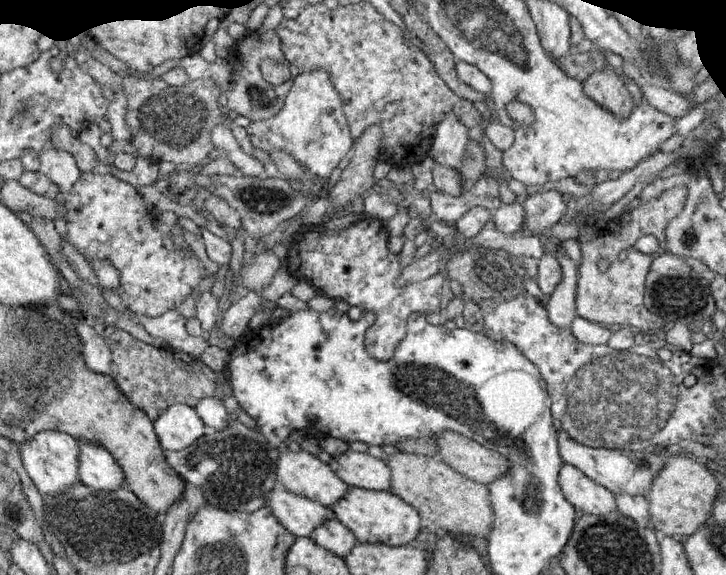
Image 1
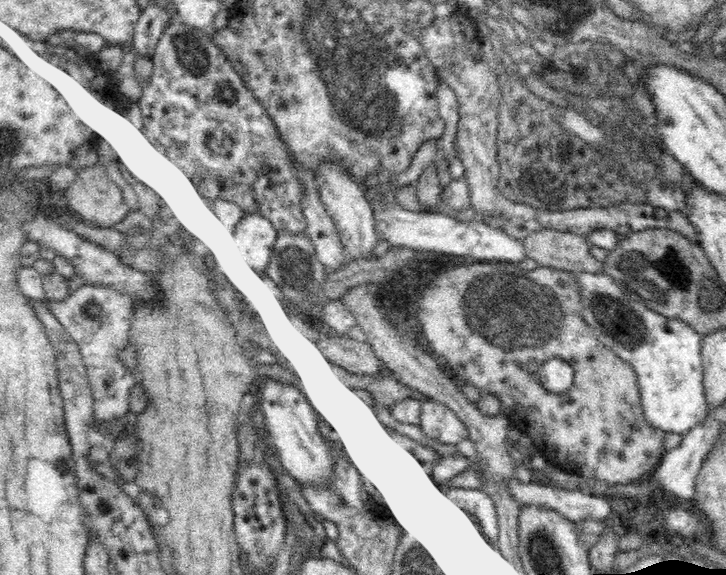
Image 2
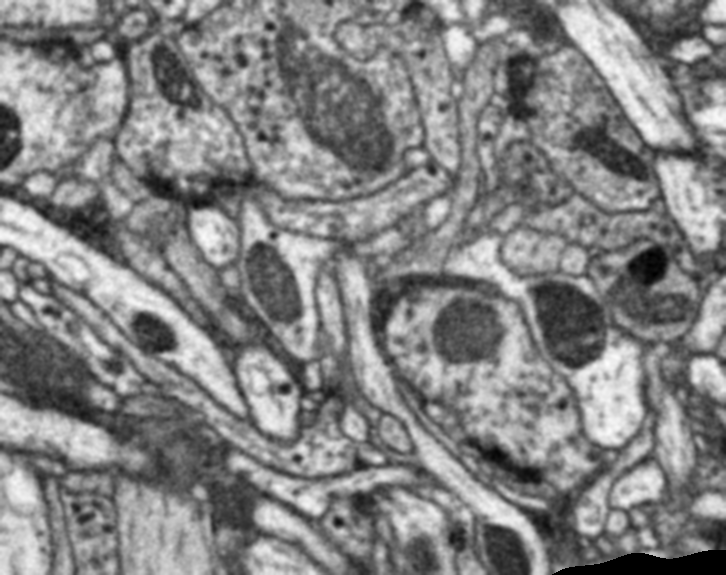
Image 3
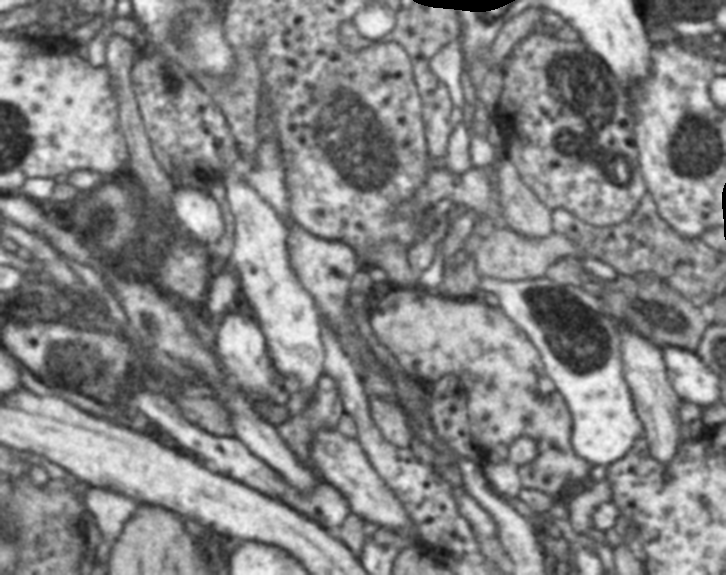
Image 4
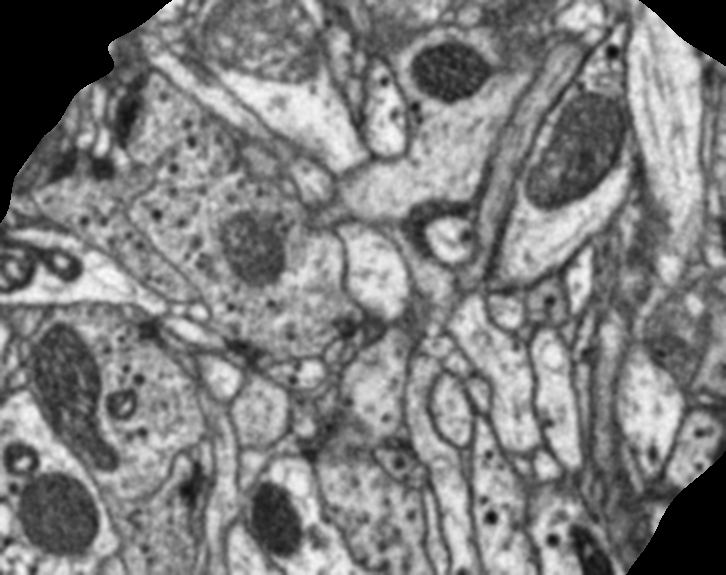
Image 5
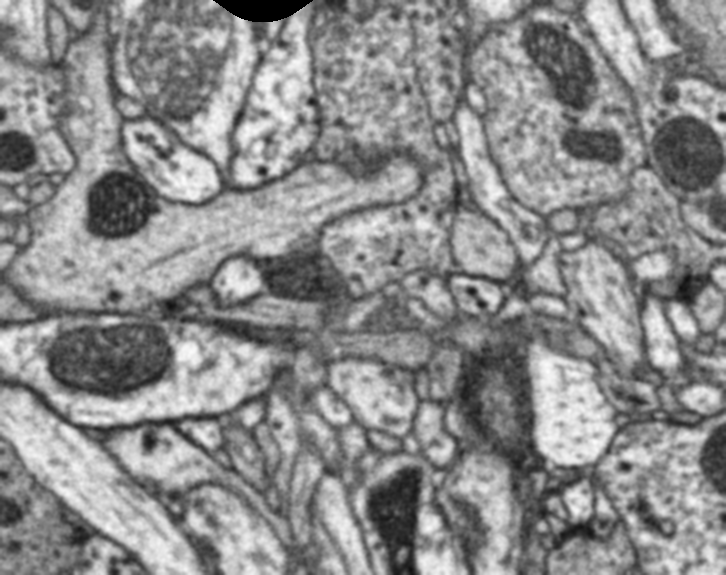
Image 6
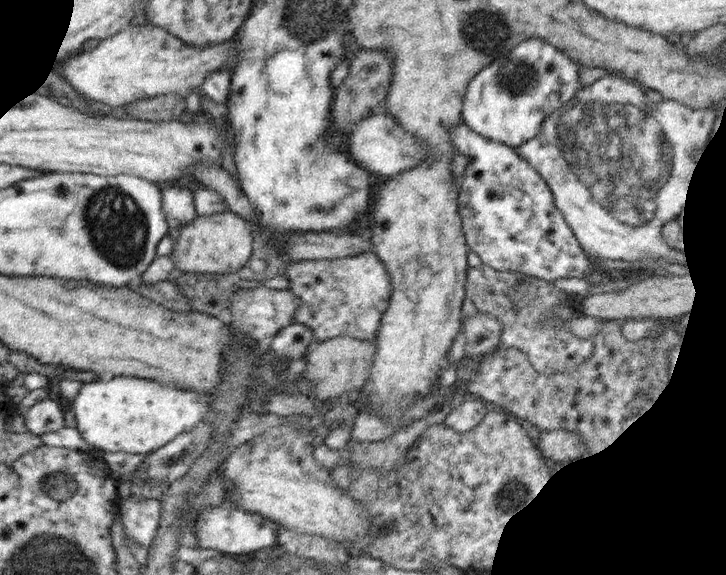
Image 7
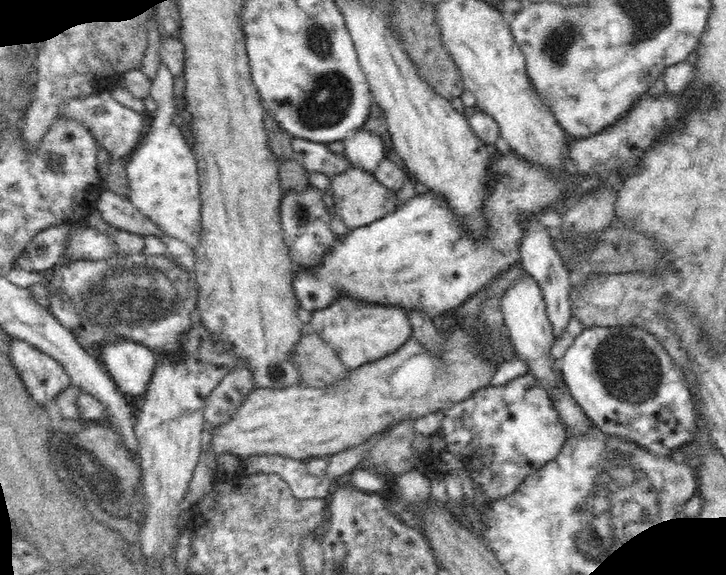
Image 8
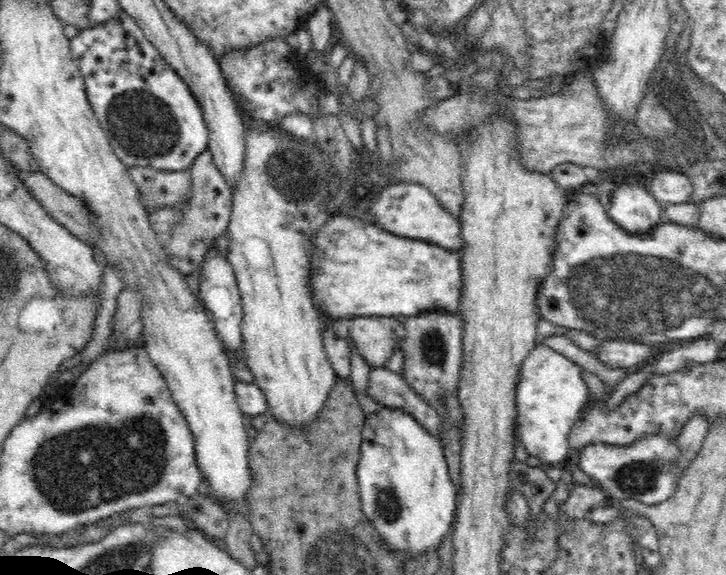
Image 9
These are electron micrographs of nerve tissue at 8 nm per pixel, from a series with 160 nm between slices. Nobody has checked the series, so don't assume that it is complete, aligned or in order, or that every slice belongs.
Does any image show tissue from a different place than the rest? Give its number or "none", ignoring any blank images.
1

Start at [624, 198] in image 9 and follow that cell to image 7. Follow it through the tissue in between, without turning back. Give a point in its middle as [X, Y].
[236, 532]

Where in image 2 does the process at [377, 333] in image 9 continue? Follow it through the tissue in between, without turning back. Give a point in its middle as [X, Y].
[441, 423]

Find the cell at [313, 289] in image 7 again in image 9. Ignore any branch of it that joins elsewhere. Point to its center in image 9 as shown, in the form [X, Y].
[408, 210]

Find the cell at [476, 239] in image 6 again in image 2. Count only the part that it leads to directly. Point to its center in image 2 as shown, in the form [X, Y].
[567, 251]

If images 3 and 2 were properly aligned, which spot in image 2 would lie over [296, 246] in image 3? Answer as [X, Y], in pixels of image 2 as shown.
[316, 236]

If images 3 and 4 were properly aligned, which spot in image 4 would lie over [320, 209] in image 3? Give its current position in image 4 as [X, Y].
[315, 213]

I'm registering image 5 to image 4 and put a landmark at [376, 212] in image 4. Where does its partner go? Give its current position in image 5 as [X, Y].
[293, 294]

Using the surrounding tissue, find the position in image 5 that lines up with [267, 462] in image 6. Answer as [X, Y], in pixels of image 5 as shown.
[555, 348]

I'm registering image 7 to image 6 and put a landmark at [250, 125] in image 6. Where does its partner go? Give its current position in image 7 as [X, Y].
[519, 199]

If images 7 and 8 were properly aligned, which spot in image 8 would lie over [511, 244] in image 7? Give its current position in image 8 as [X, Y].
[480, 441]

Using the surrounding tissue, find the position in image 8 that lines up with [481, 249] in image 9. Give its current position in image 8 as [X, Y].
[280, 314]

